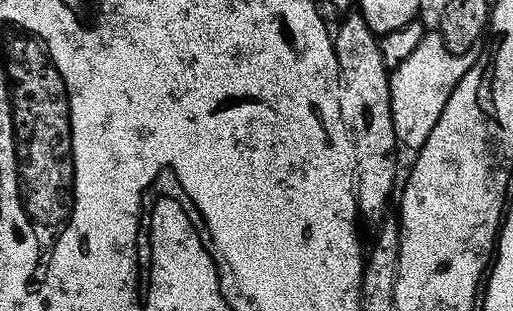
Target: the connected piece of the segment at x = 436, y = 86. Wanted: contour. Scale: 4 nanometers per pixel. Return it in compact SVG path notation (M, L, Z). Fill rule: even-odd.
M425 30L418 49L402 61L402 65L391 68L388 84L390 85L390 109L394 121L396 142L401 148L418 149L430 137L450 93L462 81L462 77L471 69L474 59L471 54L455 55L446 49L439 30Z

